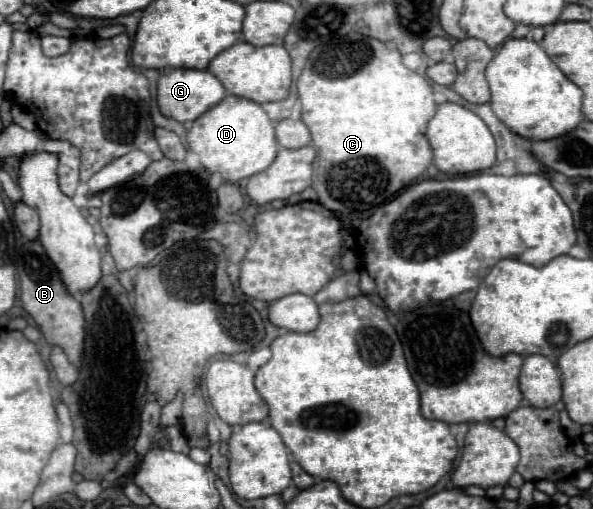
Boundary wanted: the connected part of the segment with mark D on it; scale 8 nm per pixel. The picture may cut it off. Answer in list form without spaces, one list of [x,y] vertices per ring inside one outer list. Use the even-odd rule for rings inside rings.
[[[227,95],[221,103],[195,119],[187,133],[187,145],[199,155],[201,165],[207,171],[219,173],[229,183],[237,183],[265,171],[279,153],[279,145],[275,141],[275,123],[259,103],[237,95]]]

